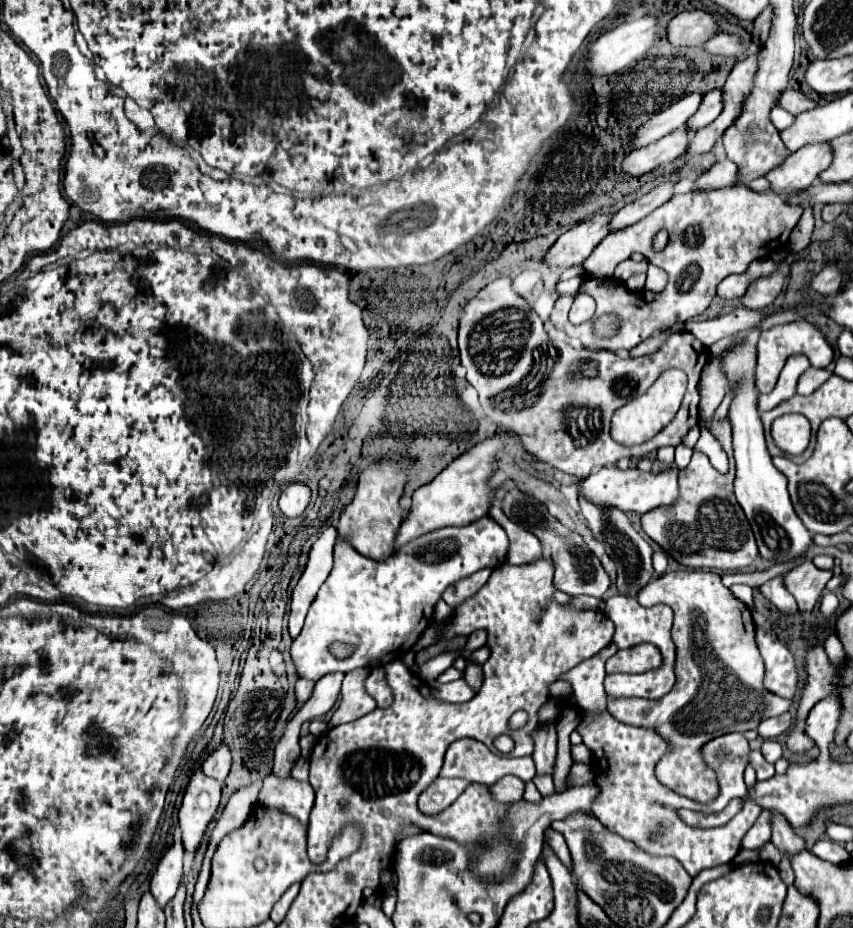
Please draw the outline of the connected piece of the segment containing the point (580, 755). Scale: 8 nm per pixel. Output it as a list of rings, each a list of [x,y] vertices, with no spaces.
[[[583,744],[571,746],[571,754],[573,754],[575,762],[585,762],[585,764],[591,762],[591,750],[587,750],[587,746],[583,746]]]

